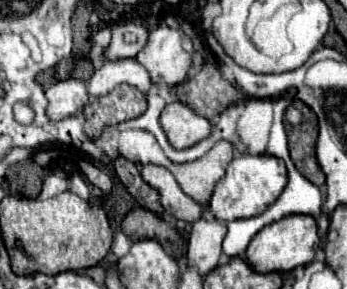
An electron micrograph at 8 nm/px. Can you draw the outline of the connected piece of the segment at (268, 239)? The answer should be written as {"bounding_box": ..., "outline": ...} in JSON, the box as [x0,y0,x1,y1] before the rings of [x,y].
{"bounding_box":[246,215,320,273],"outline":[[[288,215],[280,221],[274,221],[266,225],[248,245],[246,259],[258,273],[270,273],[270,271],[290,271],[300,265],[312,263],[316,249],[320,245],[318,237],[318,225],[316,219],[310,215]]]}

